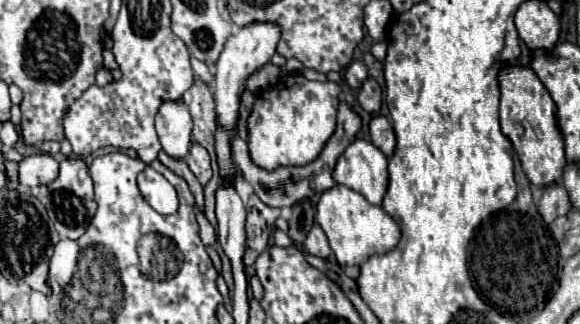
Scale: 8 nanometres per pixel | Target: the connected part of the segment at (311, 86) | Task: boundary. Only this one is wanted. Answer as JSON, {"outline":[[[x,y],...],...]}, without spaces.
{"outline":[[[307,79],[303,85],[293,83],[287,87],[285,83],[277,83],[275,87],[259,93],[247,119],[247,145],[251,161],[267,171],[315,161],[323,145],[335,133],[339,95],[339,83],[317,83]]]}

